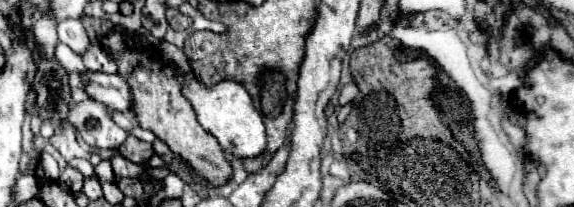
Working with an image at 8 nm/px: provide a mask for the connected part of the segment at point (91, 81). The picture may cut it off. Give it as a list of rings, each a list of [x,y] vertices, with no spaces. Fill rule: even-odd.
[[[89,72],[83,78],[85,92],[105,104],[107,108],[119,110],[119,112],[131,112],[133,110],[133,94],[127,84],[127,80],[119,74],[103,74],[103,72]]]

